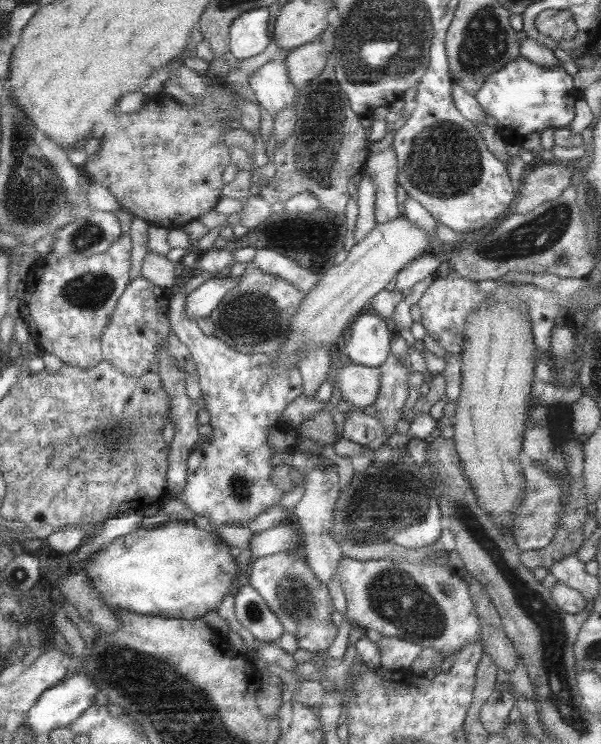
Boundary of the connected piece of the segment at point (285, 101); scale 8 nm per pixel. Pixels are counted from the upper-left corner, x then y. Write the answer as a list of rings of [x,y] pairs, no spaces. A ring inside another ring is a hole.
[[[267,61],[248,77],[248,84],[256,103],[272,118],[293,104],[299,91],[290,83],[283,61]]]

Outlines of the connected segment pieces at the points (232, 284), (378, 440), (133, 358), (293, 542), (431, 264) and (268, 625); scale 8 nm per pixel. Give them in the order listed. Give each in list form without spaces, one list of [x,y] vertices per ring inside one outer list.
[[[226,274],[214,276],[190,292],[185,305],[185,314],[198,322],[211,317],[223,299],[238,285],[239,278],[230,278]]]
[[[355,410],[344,417],[342,431],[343,438],[364,447],[376,448],[389,437],[375,417]]]
[[[122,298],[116,311],[109,316],[108,327],[103,334],[104,360],[116,365],[127,376],[145,376],[154,371],[159,362],[162,346],[167,346],[172,325],[169,316],[147,316],[167,300],[145,300],[145,298]]]
[[[285,517],[278,525],[252,533],[249,541],[251,561],[277,553],[301,551],[303,537],[291,517]]]
[[[427,255],[411,260],[394,276],[394,290],[403,294],[408,293],[414,284],[417,284],[420,280],[430,278],[441,260],[441,257],[435,259]]]
[[[249,584],[243,585],[234,597],[237,620],[255,640],[273,643],[285,633],[276,613]]]

